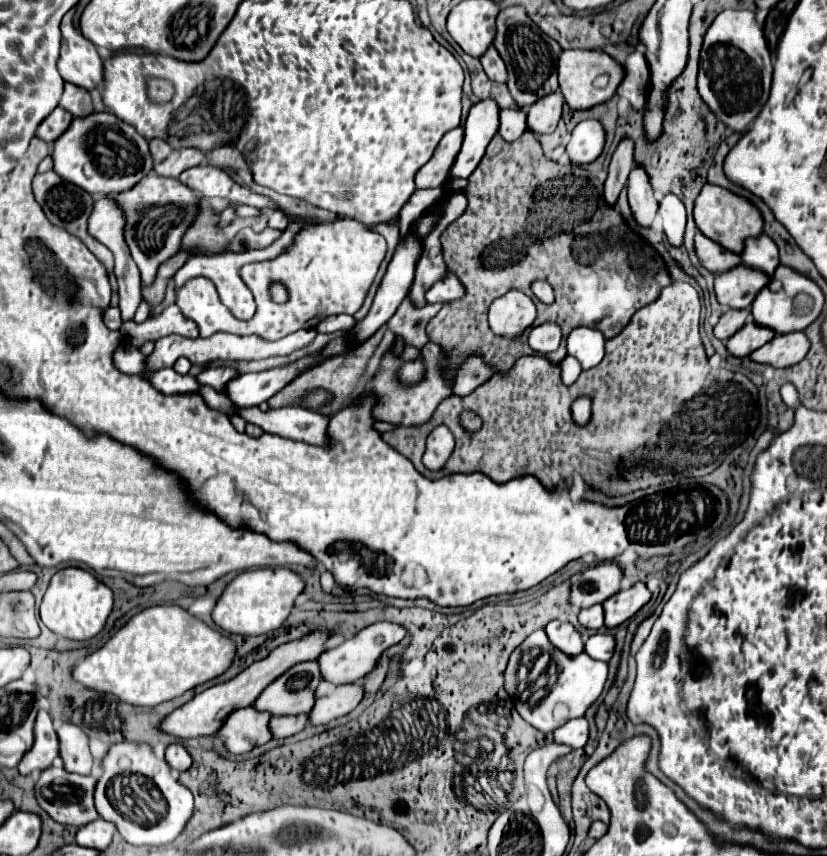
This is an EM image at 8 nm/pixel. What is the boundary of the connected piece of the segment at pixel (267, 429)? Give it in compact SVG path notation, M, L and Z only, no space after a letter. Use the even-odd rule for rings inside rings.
M236 407L236 415L240 415L246 423L262 427L264 433L280 435L284 439L304 441L312 445L326 445L328 443L328 417L298 409L298 407L284 407L284 409L270 409L260 411L258 407L252 409L240 409Z

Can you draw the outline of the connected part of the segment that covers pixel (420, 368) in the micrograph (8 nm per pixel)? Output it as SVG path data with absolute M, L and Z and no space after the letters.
M420 359L404 363L400 369L400 381L406 385L414 385L414 383L422 381L422 377L424 377L424 365Z

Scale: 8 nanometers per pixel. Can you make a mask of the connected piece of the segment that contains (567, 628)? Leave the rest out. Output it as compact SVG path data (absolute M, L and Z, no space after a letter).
M552 621L546 625L546 635L554 647L568 655L580 655L584 651L584 641L580 631L572 623Z

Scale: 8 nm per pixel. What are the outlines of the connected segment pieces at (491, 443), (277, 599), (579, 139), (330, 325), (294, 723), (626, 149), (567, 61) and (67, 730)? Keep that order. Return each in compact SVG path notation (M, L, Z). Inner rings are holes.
M672 283L668 287L664 287L660 291L660 297L656 301L652 301L652 305L646 305L642 309L636 311L636 315L630 319L630 323L624 327L624 331L614 337L614 339L608 339L606 341L606 355L602 359L600 365L588 369L588 371L582 371L582 375L578 377L576 383L572 385L564 385L562 383L562 377L560 377L560 365L552 365L552 361L548 359L542 359L542 357L526 357L526 359L518 359L516 365L510 369L510 373L500 373L500 375L494 375L488 383L480 385L474 393L466 395L464 399L462 397L448 397L446 401L440 403L440 407L436 409L436 413L432 415L430 421L426 421L424 425L418 425L418 427L396 427L388 433L382 433L382 439L392 447L396 449L398 453L402 453L404 457L408 457L414 467L426 475L428 479L438 479L438 477L444 477L444 475L450 475L450 473L474 473L474 471L480 471L484 475L488 475L492 481L496 483L506 483L510 479L516 479L516 477L524 477L524 475L532 475L536 479L540 479L540 483L546 487L546 489L556 489L556 485L560 483L560 475L564 481L570 479L572 473L578 473L582 477L582 481L590 487L590 489L598 489L600 493L606 493L610 497L622 497L622 495L628 495L628 493L634 493L638 489L648 489L652 485L662 485L668 477L672 475L684 475L684 477L702 477L702 475L708 475L712 473L720 463L722 459L728 455L728 451L732 451L736 445L740 445L750 433L752 429L756 427L758 423L758 391L754 387L754 383L744 377L742 373L734 373L734 371L726 371L726 369L710 369L708 365L708 359L706 359L706 353L704 353L704 345L700 341L700 331L698 331L698 323L700 323L700 299L698 299L698 293L692 285L688 283ZM582 395L588 395L592 397L592 419L588 425L584 427L578 427L574 421L572 421L572 415L570 415L570 405L574 403L576 397L582 397ZM462 409L472 409L476 411L478 415L482 415L482 429L480 433L466 433L462 431L460 423L458 423L458 415L462 413ZM438 425L446 425L454 439L456 439L456 447L454 447L454 453L452 457L448 459L448 463L440 469L440 471L430 471L422 465L422 455L424 455L424 449L426 449L426 437L430 435L430 431Z
M274 567L274 569L256 569L238 575L220 595L212 617L218 627L226 633L240 633L240 635L262 635L268 631L278 629L290 615L296 597L304 591L306 583L302 577L288 569L288 567Z
M582 121L572 131L566 153L572 163L592 163L600 157L606 143L606 133L600 121Z
M332 315L326 321L318 323L316 331L320 331L320 333L332 333L332 331L344 331L344 333L348 333L354 327L354 323L356 321L350 315Z
M308 713L306 715L282 715L282 717L272 717L270 729L272 735L278 737L290 737L302 731L308 725Z
M624 139L618 149L614 151L614 157L610 161L608 167L608 179L604 185L604 199L608 201L608 205L616 205L620 191L624 189L628 175L634 167L634 159L632 159L632 151L634 151L634 143L632 139Z
M562 51L560 57L558 57L558 83L560 83L560 91L566 99L566 103L570 105L570 109L574 111L580 111L580 109L590 109L594 105L600 105L604 101L608 101L614 93L616 93L616 87L620 85L624 77L624 71L622 67L610 59L608 53L604 51ZM602 73L608 73L610 75L610 81L604 89L598 89L594 87L594 79Z
M64 723L58 729L60 739L60 757L68 773L88 775L92 769L92 755L88 749L88 735L72 723Z

